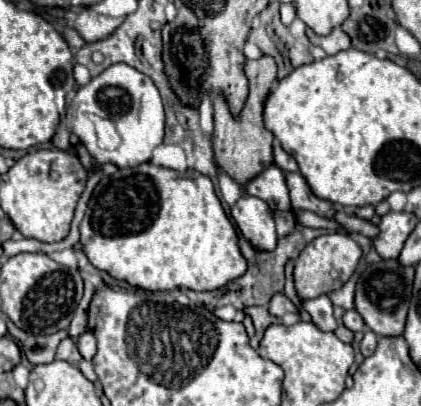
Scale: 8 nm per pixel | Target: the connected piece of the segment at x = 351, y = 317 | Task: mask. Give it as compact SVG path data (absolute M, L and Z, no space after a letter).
M348 310L348 312L344 314L342 322L344 322L344 326L346 326L348 330L352 330L352 332L364 332L364 330L366 330L366 324L364 324L362 316L360 316L356 310Z

